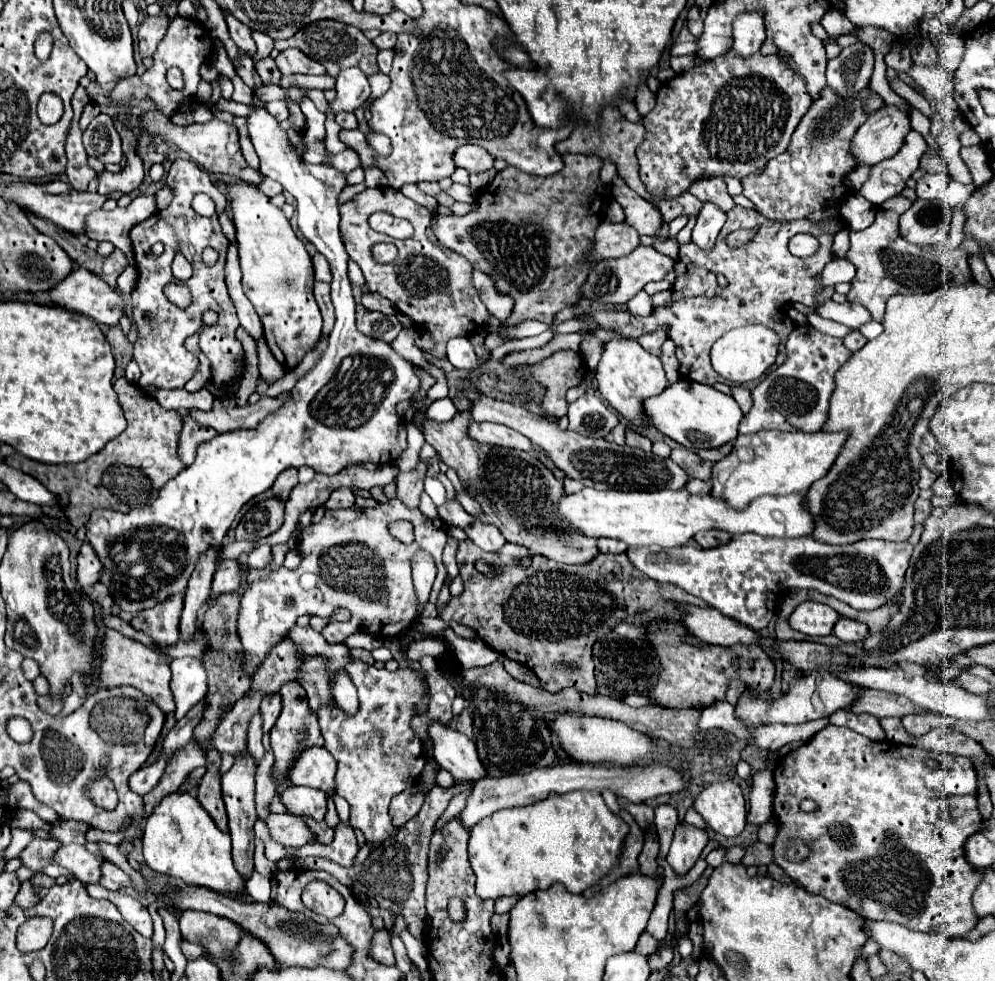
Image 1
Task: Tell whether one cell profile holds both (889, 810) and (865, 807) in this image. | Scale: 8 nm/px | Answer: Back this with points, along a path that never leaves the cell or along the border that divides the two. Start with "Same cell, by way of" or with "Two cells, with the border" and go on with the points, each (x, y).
Same cell, by way of (878, 814)

